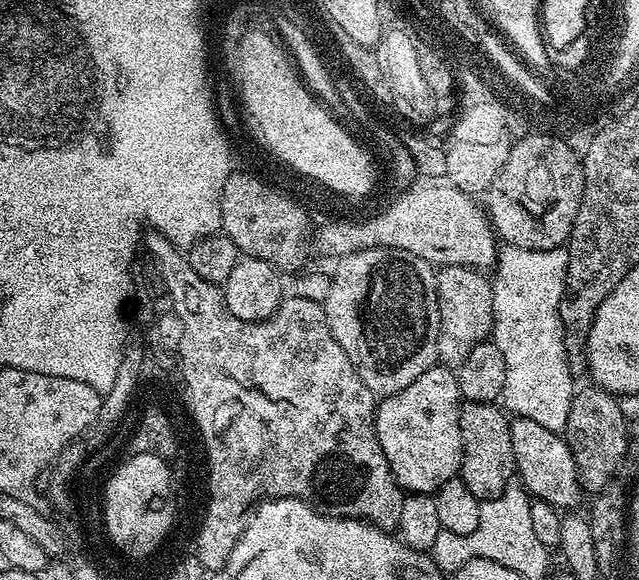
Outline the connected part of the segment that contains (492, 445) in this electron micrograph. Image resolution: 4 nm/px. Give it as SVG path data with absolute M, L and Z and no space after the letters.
M469 400L459 409L459 425L463 447L463 464L459 467L459 476L480 502L497 498L517 476L508 413L498 403Z

